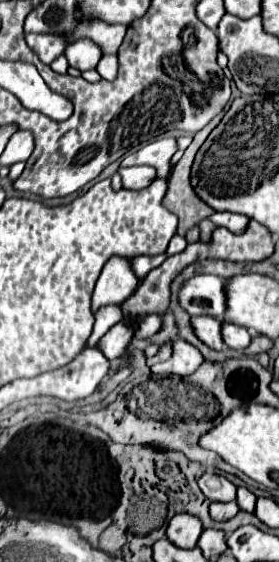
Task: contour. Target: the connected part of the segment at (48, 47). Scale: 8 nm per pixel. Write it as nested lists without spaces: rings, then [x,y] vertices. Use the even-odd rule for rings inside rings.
[[[25,34],[25,42],[43,60],[43,64],[51,64],[65,52],[69,38],[67,34]]]

